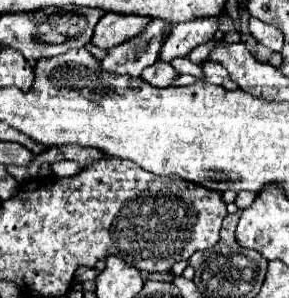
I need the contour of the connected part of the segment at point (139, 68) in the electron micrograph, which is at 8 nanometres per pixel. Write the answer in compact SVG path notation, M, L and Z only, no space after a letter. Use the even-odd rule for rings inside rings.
M152 19L136 37L108 49L106 57L100 59L100 69L114 75L138 77L158 59L160 47L166 39L164 33L170 31L170 27L172 23L166 19Z

